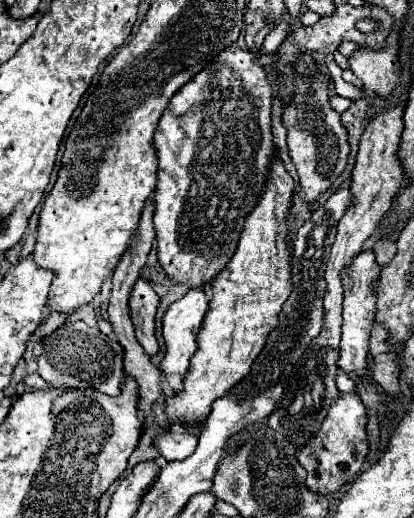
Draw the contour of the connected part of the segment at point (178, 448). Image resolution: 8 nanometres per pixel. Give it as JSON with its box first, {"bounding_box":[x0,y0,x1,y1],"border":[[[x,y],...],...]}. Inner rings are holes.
{"bounding_box":[154,432,198,460],"border":[[[162,432],[154,438],[154,448],[166,460],[188,458],[198,444],[198,438],[188,432]]]}

